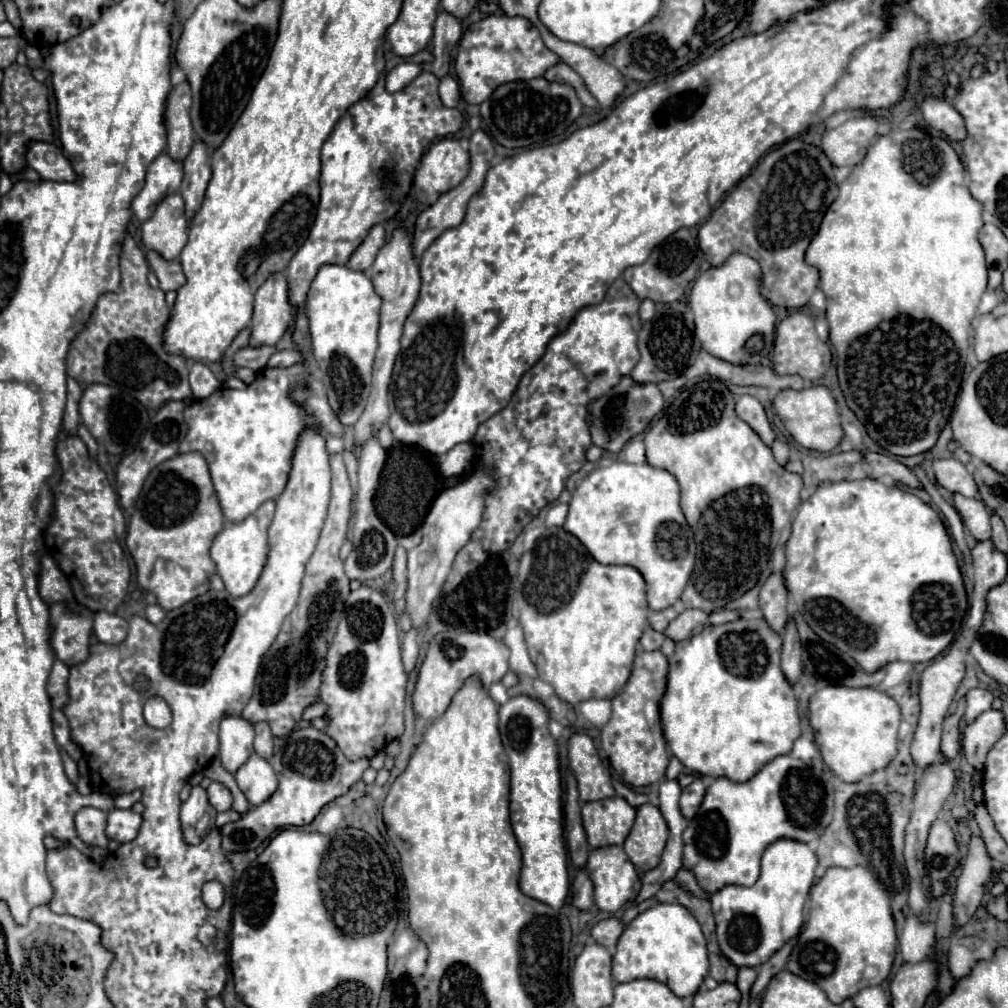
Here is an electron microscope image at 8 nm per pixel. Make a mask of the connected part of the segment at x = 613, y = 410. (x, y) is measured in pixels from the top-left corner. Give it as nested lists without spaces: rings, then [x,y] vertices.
[[[622,377],[620,383],[610,389],[606,395],[594,399],[588,405],[588,425],[590,425],[590,435],[592,435],[592,443],[598,445],[600,449],[618,453],[624,443],[634,437],[640,435],[646,425],[652,421],[652,417],[664,407],[664,397],[660,393],[660,389],[654,383],[636,383],[632,381],[632,377]]]

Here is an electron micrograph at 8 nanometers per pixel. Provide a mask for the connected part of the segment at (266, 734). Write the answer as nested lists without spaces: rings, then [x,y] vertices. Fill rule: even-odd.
[[[258,721],[254,727],[256,727],[254,751],[260,753],[260,757],[268,759],[272,755],[272,741],[274,741],[274,735],[270,731],[270,725],[266,721]]]

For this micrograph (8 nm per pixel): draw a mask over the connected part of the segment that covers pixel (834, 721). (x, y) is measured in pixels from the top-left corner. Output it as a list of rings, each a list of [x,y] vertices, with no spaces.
[[[830,685],[810,697],[808,709],[816,745],[822,751],[824,763],[838,779],[846,783],[860,781],[876,769],[886,767],[896,755],[900,707],[890,695],[874,687],[850,689],[844,685]]]

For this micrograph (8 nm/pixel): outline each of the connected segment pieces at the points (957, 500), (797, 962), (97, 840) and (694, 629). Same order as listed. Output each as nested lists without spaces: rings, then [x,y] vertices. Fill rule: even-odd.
[[[954,493],[952,499],[954,499],[954,507],[960,513],[962,523],[970,531],[970,535],[976,541],[990,539],[992,537],[992,531],[990,531],[990,511],[984,505],[984,501],[982,499],[968,499],[968,497],[960,495],[960,493]]]
[[[830,867],[826,875],[810,891],[808,919],[788,959],[786,965],[788,971],[808,981],[814,981],[820,989],[826,991],[832,1003],[842,1003],[844,999],[850,999],[864,987],[880,985],[890,975],[894,955],[896,955],[896,927],[884,885],[880,885],[874,873],[866,867],[852,867],[852,869]]]
[[[84,807],[76,813],[76,831],[86,845],[106,847],[108,837],[104,833],[104,827],[106,827],[106,811],[100,811],[96,807]]]
[[[686,609],[666,627],[664,635],[670,637],[674,643],[678,643],[700,633],[700,629],[704,629],[706,623],[708,623],[708,613],[704,613],[702,609]]]

